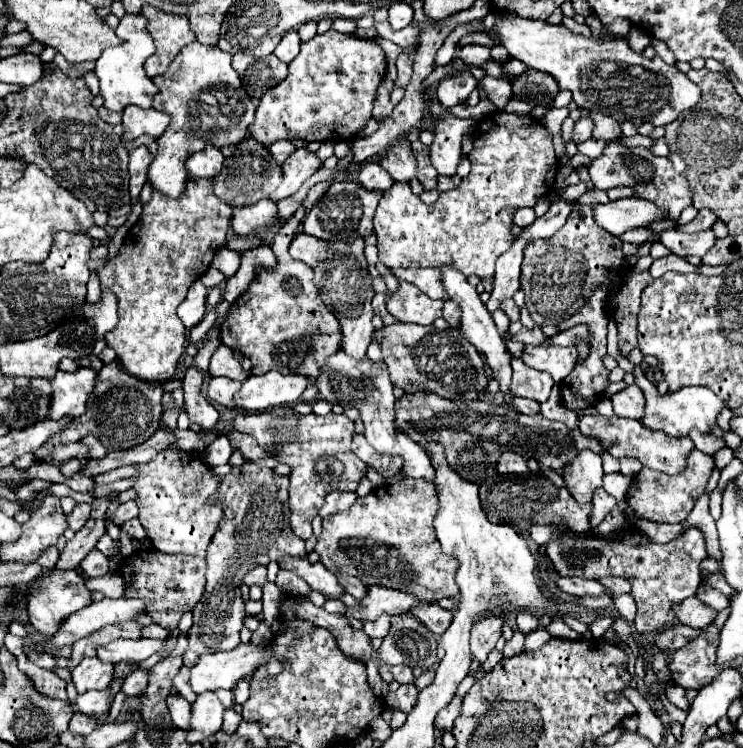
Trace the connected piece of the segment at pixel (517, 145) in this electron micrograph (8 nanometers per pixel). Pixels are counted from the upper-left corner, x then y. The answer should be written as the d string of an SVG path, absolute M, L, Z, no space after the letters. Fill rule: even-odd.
M495 111L487 115L475 131L473 145L475 147L467 157L471 161L471 173L461 181L457 189L441 193L441 197L433 205L425 205L419 197L415 197L409 189L409 183L393 183L393 187L383 193L373 219L379 259L383 265L437 267L443 263L451 263L463 275L477 275L481 279L493 277L497 257L509 251L515 239L515 235L511 233L513 213L521 207L533 207L535 201L549 191L549 185L555 181L557 175L557 159L553 153L551 135L530 115L505 111Z

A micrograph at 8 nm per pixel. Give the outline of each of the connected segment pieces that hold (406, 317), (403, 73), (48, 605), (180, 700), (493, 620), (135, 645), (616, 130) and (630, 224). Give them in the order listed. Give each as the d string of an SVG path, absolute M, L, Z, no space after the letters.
M401 281L399 289L391 293L387 301L387 311L401 323L417 323L431 325L437 317L441 317L443 301L427 297L413 283Z
M403 49L403 53L397 57L397 87L407 87L409 79L413 75L413 61L415 61L415 49Z
M45 569L45 571L41 571L41 575L37 579L33 579L29 583L29 591L27 591L27 613L29 613L29 621L45 637L51 637L57 631L59 623L67 615L71 615L71 613L87 607L89 603L91 603L89 591L87 591L87 587L83 585L81 577L75 571Z
M169 696L167 698L167 705L171 716L171 721L177 729L189 731L189 715L191 715L191 703L183 696Z
M491 615L485 619L479 619L473 625L471 631L471 657L483 663L487 655L495 649L497 639L501 637L501 627L503 627L503 617Z
M115 639L107 645L97 647L97 657L105 663L119 663L119 661L143 661L157 653L163 647L163 641L157 639Z
M589 113L589 117L593 119L593 139L601 139L601 141L611 141L621 137L621 127L613 117L601 115L601 113Z
M635 197L609 201L607 205L597 203L591 205L591 209L593 209L593 219L597 219L597 225L613 235L665 219L665 213L659 211L653 203Z

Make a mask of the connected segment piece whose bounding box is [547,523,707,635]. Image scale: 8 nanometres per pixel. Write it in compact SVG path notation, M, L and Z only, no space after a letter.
M557 523L561 527L559 535L553 535L547 543L547 555L553 561L555 571L561 577L583 577L583 579L603 579L603 577L625 577L631 581L631 595L637 603L637 617L635 617L635 629L637 633L661 633L667 627L677 625L677 615L673 611L673 605L681 603L683 599L695 595L699 587L699 563L707 557L705 551L705 535L699 529L685 529L669 543L655 543L645 533L623 527L613 533L613 537L597 537L597 535L585 535L577 537L565 523Z

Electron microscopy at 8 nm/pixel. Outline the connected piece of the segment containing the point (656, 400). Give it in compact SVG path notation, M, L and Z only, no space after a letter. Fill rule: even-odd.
M635 365L633 375L635 375L635 383L645 391L645 399L647 399L645 417L641 423L649 429L663 431L669 437L685 437L685 435L689 435L691 429L699 429L703 435L707 435L707 433L711 433L711 425L715 425L717 415L723 409L727 409L725 399L721 399L707 387L683 387L677 393L667 393L665 397L659 397L655 385L651 381L647 381L641 365Z

